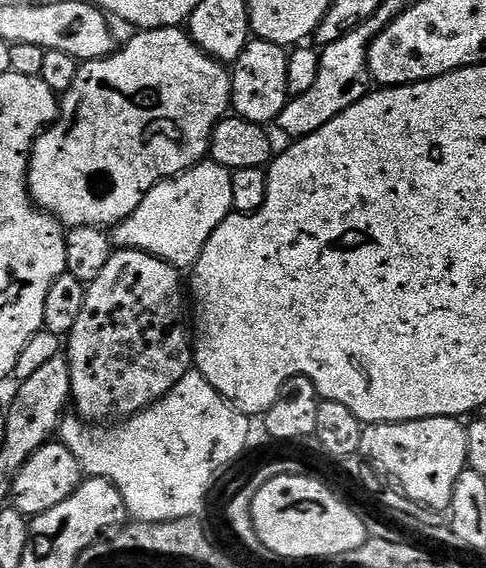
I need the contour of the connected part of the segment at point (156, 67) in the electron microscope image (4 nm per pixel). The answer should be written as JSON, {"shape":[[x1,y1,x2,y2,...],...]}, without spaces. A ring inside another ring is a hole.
{"shape":[[164,27,150,31,138,30,134,39,120,44,118,50,105,59,90,59,82,62,71,89,63,92,59,99,59,118,51,127,45,128,33,143,33,152,29,155,29,195,40,210,58,219,62,227,104,227,112,228,124,219,131,217,143,201,146,193,157,183,173,176,181,175,208,156,209,142,215,125,226,118,233,98,233,81,226,64,206,55,203,49,189,36,188,30,181,27]]}

